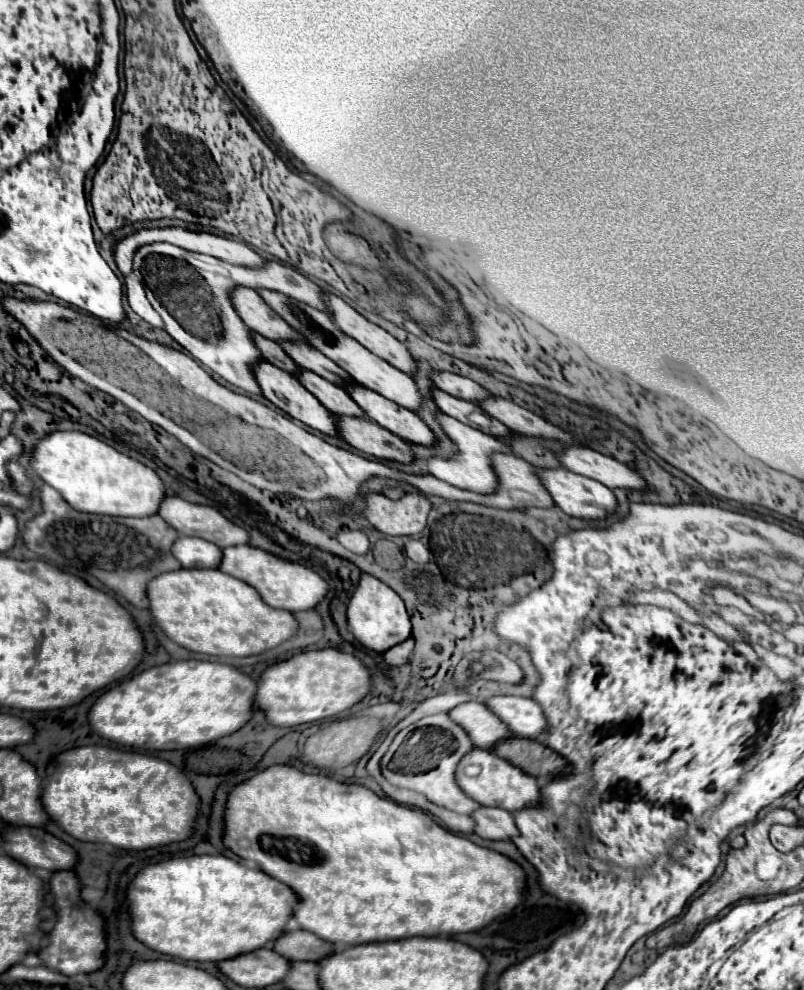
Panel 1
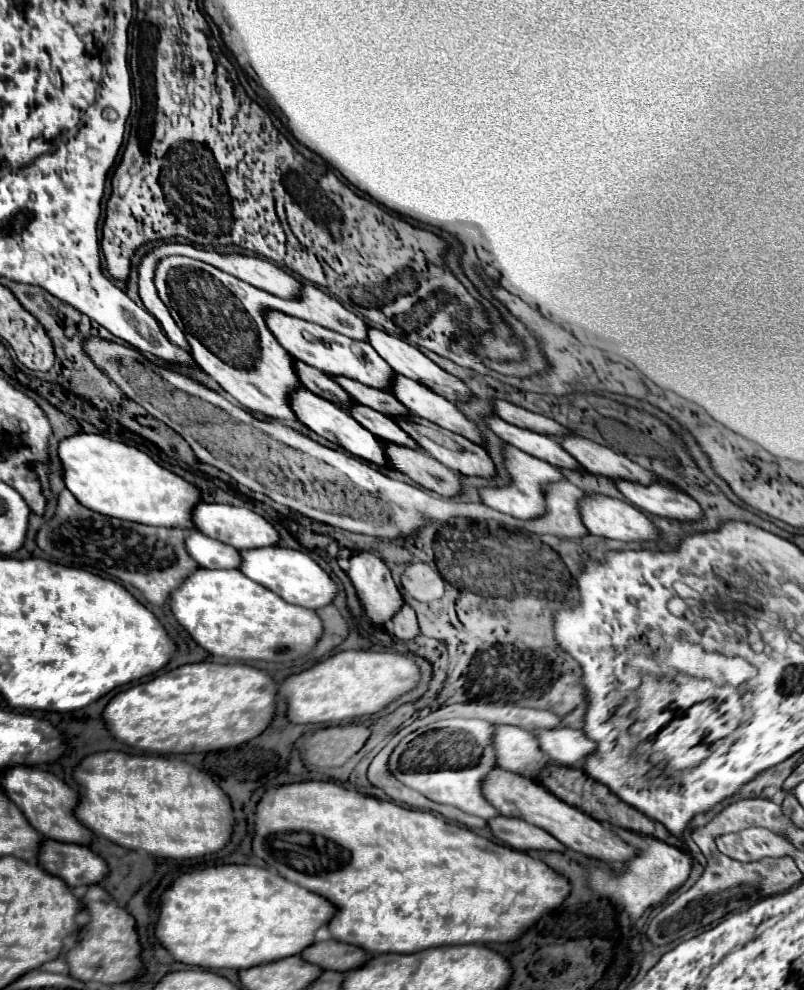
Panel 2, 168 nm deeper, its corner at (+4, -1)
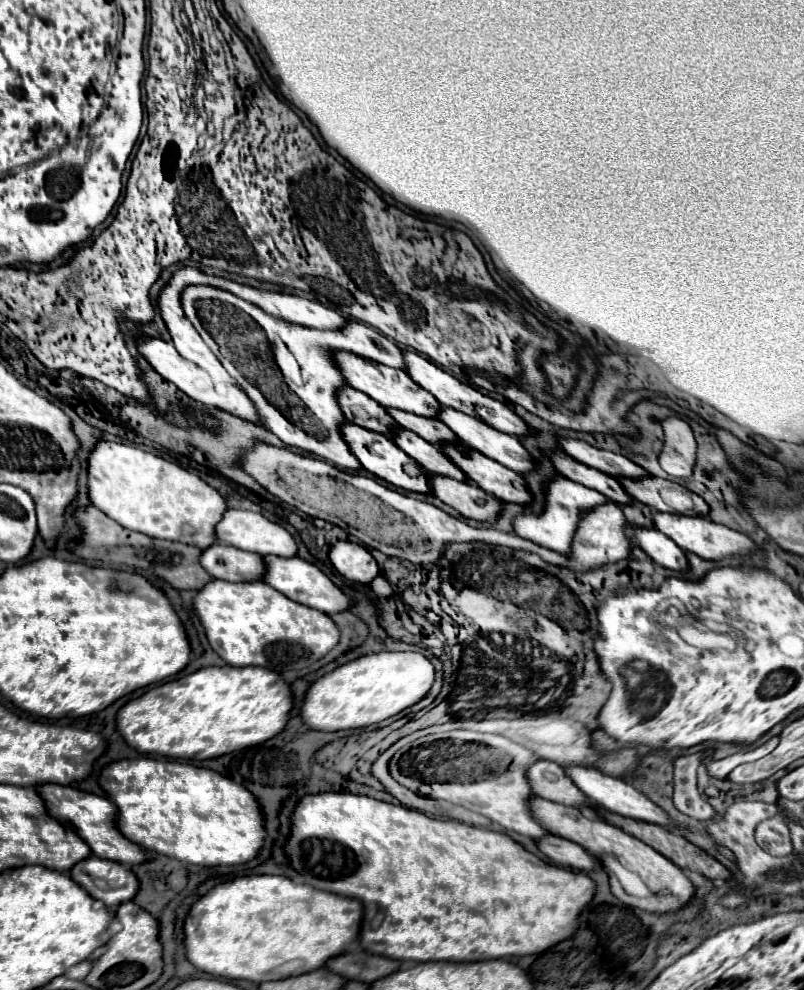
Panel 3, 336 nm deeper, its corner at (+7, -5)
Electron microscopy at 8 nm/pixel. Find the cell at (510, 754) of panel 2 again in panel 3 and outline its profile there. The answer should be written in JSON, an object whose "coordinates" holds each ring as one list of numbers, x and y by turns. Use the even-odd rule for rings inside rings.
{"coordinates":[[549,760,535,762,527,770,527,778,531,780,535,794,539,794,545,800,573,806,579,810,593,810,593,812,601,810,573,784,573,780,565,774,565,770,555,762]]}

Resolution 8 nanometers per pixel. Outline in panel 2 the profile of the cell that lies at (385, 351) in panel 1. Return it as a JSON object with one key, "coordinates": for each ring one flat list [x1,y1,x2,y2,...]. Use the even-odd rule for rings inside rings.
{"coordinates":[[368,326,368,338,366,338,366,342,368,342,368,344,380,354,380,358,384,358,384,360,388,362,388,366,392,366,392,370,396,370,398,374,408,376,408,378,412,378,412,380,416,380,416,382,428,386,430,390,434,390,436,394,444,396,446,400,466,400,466,398,468,398,466,386,464,386,460,380,456,380,452,374,444,372,444,370,442,370,440,366,436,366,430,358,426,358,418,348,406,344,404,340,400,340,400,338,392,336,392,334,384,332,384,330,378,330,378,328]]}

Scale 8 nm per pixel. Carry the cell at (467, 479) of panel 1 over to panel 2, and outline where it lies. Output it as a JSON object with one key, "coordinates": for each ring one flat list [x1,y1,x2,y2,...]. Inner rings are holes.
{"coordinates":[[504,444,502,446,502,452,504,452,504,468,510,476,510,484,508,486,496,486,496,488,488,488,488,486,482,486,478,488,478,494,482,498,482,502,498,512,504,512,504,514,510,514,510,516,516,516,516,518,536,518,544,512,544,498,542,498,542,484,546,482,556,482,556,480,562,480,562,474,558,468,554,468,552,464,540,460,540,458,534,458,510,444]]}

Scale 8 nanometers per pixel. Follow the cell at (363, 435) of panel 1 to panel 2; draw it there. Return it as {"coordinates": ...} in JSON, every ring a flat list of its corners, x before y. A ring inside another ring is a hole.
{"coordinates":[[386,444,386,456,392,464,392,468,400,470,408,478,412,478,416,484,444,496,456,496,460,492,460,480,456,472,446,468,444,464,436,462,432,456,428,456,420,448,406,448,398,444]]}

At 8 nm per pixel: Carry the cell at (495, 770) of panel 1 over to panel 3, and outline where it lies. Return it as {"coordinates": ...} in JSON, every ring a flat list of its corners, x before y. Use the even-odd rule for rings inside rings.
{"coordinates":[[535,796,531,800,531,810,533,810,533,816,547,830,553,830,553,834,557,834,561,838,567,838,567,840,573,840,573,842,579,842,581,846,585,846,585,848,589,848,593,852,613,854,621,862,621,866,625,866,629,872,635,872,635,874,641,876,641,880,645,882,645,886,651,892,647,898,635,898,635,896,625,894,625,890,619,884,617,876,609,876,611,878,611,890,613,890,613,894,625,906,631,906,631,908,637,908,637,910,645,910,645,912,651,912,651,914,669,914,669,912,675,912,675,910,687,906,693,900,695,886,685,876,685,872,681,868,677,868,673,862,669,862,665,856,661,856,657,850,653,850,651,846,647,846,641,840,633,838,631,834,623,832,621,828,605,822,603,818,591,818,589,820,577,808,563,806,563,804,557,804,557,802,549,802,549,800,543,800,539,796]]}

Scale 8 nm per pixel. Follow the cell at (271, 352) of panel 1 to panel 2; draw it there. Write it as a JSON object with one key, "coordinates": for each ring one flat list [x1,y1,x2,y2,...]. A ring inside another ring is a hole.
{"coordinates":[[292,360,292,368,296,370,296,374,298,374,302,386,308,388,310,392,314,392,314,394,318,394,318,396,322,396,322,398,326,398,326,400,330,400,330,402,342,406,342,408,348,408,348,406,354,402,354,400,352,400,336,382,332,382,324,372,316,370,316,368,312,368,312,366,300,362,300,360]]}

